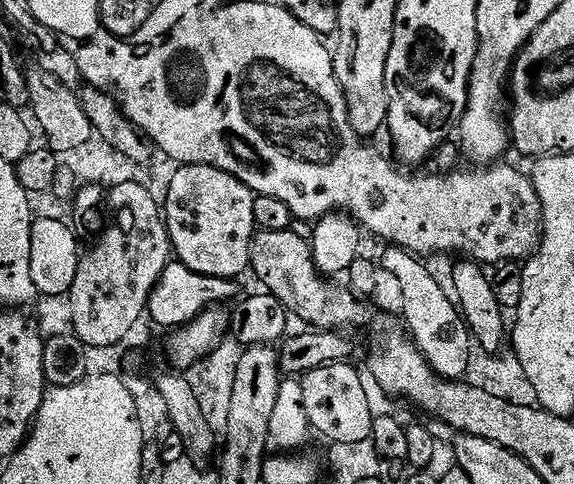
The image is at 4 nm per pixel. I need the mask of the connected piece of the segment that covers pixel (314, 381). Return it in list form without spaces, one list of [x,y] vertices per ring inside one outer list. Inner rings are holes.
[[[352,363],[328,364],[319,370],[311,370],[300,377],[303,386],[303,402],[307,410],[310,429],[321,436],[326,436],[327,441],[337,443],[359,443],[370,439],[373,435],[373,422],[375,411],[369,405],[369,392],[361,381],[361,376],[352,368]]]

